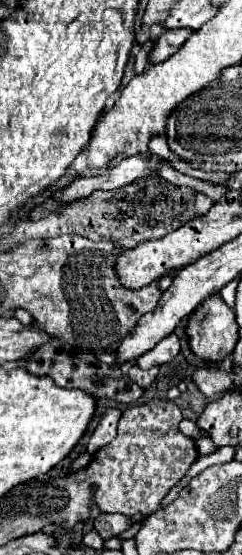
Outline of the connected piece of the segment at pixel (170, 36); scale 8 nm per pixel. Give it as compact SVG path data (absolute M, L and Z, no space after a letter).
M165 29L155 41L155 45L149 53L149 61L151 63L165 61L179 49L179 45L183 45L187 41L189 35L191 35L191 29Z

